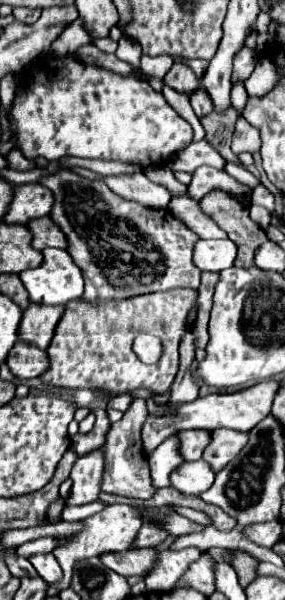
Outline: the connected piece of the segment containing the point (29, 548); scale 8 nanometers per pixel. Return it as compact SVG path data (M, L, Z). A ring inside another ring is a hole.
M42 537L42 539L34 539L34 541L28 541L24 545L18 547L18 555L24 557L24 559L30 559L32 555L36 553L48 553L56 547L56 541L52 537Z

